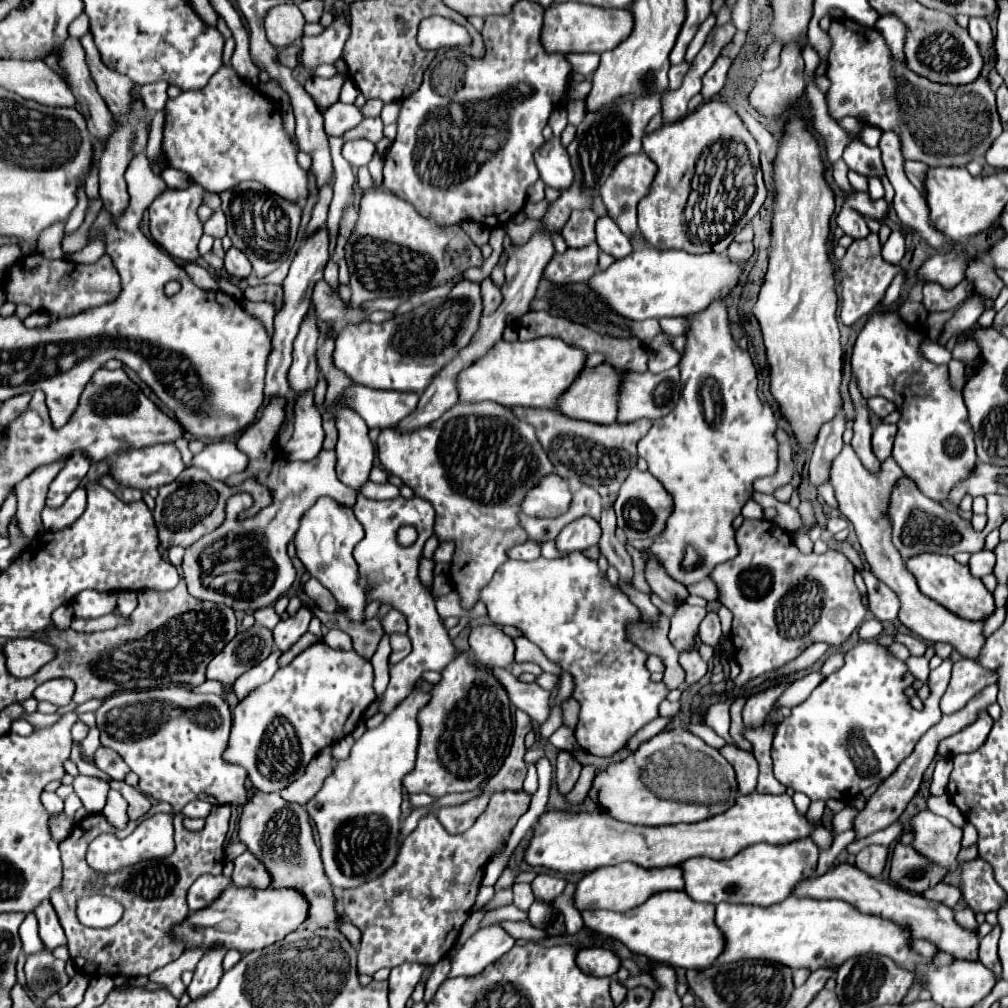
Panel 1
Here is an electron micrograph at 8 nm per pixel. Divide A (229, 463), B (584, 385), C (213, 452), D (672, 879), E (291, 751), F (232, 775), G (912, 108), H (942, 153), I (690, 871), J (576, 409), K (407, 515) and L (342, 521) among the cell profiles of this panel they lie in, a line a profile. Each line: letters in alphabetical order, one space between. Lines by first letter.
A C
B J
D
E
F
G H
I
K
L

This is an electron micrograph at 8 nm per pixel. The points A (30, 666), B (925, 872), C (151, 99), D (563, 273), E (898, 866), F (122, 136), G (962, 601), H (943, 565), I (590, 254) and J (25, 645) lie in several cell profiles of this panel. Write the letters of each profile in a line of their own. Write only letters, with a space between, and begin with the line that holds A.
A J
B E
C
D I
F
G H

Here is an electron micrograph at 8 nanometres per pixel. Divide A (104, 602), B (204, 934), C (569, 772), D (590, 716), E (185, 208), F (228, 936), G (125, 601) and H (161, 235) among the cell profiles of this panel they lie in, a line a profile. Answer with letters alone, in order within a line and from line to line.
A
B F
C
D
E H
G

